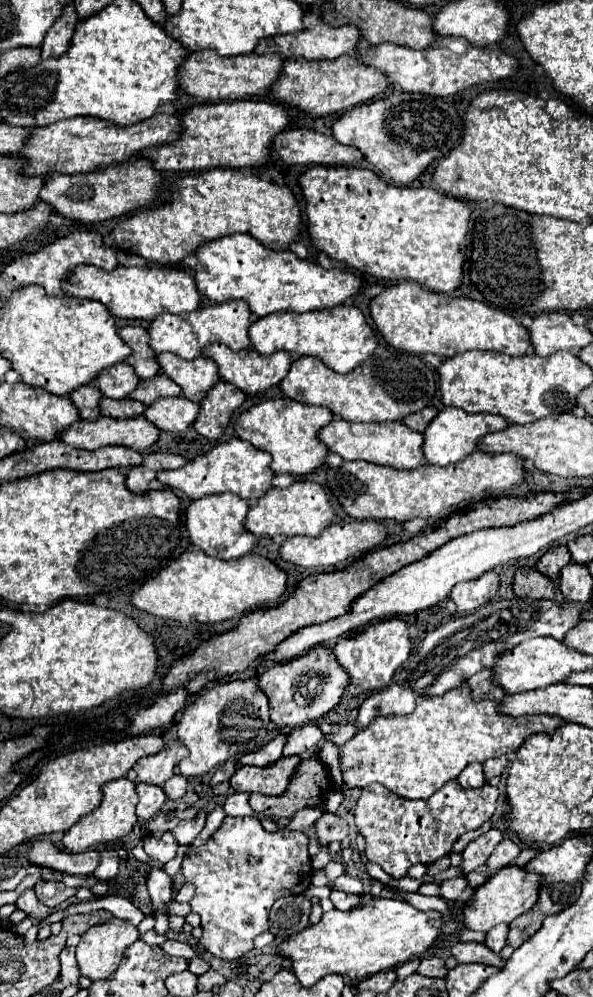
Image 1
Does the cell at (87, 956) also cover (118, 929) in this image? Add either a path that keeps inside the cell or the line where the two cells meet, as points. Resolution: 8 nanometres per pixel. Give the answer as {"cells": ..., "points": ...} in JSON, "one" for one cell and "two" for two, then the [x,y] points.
{"cells":"one","points":[[100,947]]}

